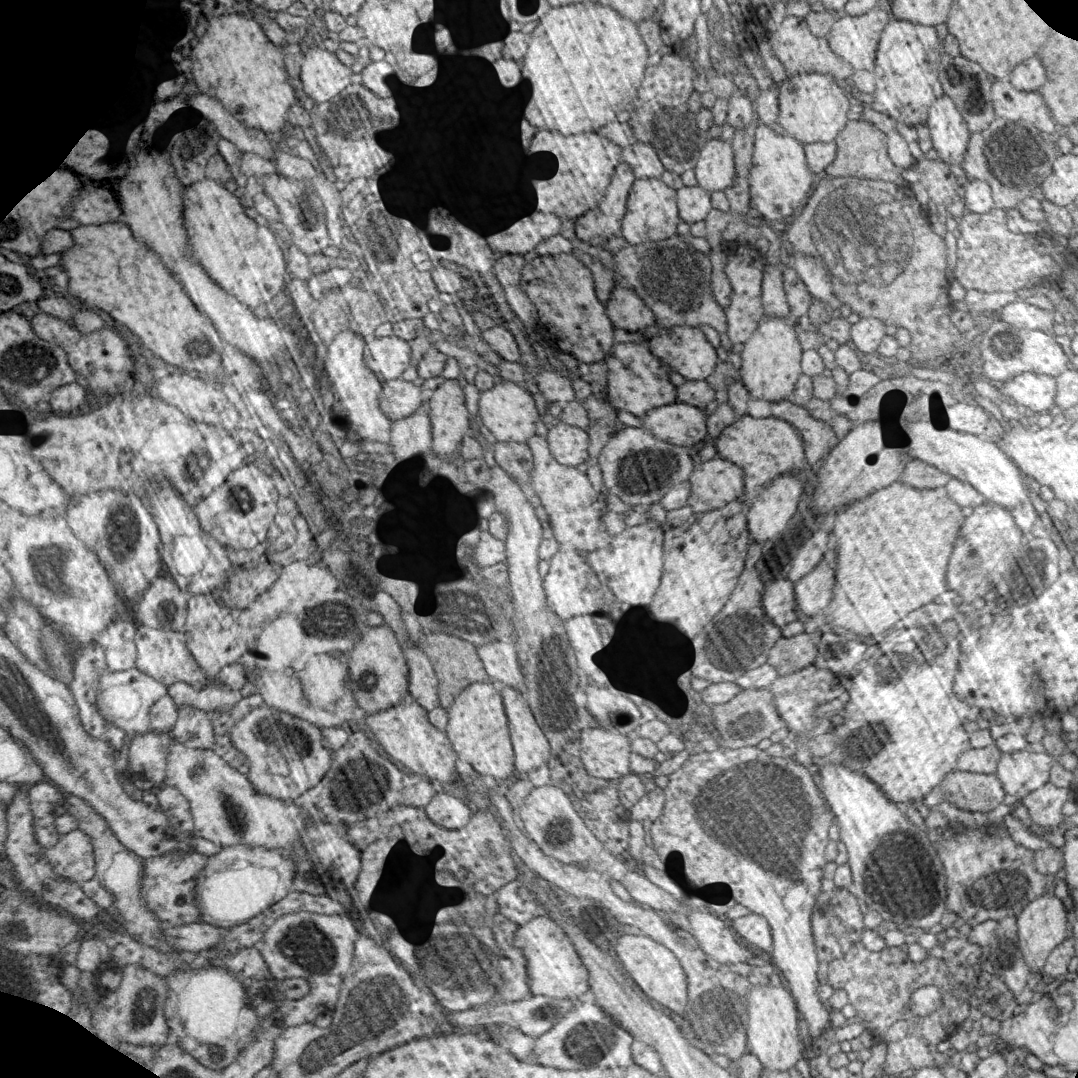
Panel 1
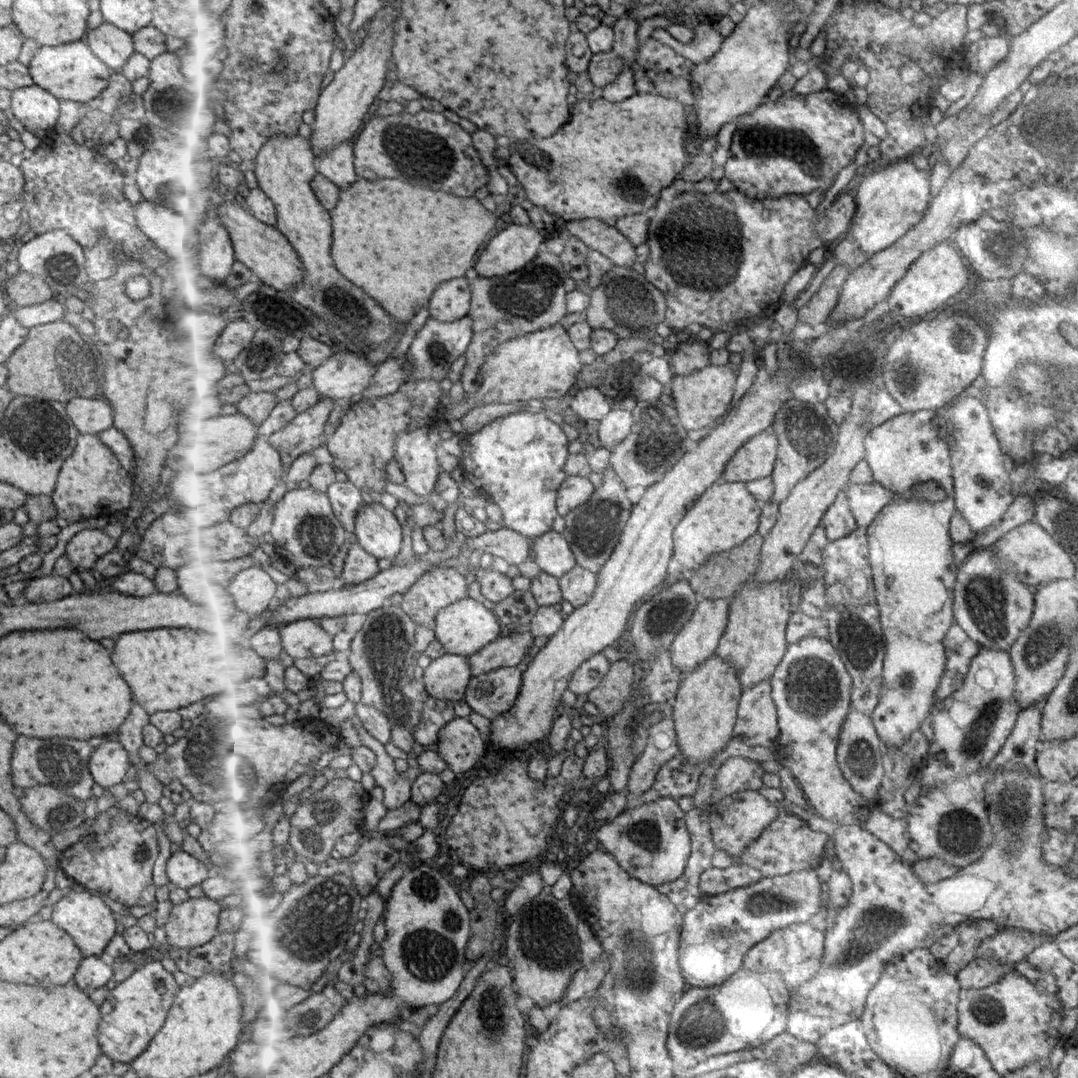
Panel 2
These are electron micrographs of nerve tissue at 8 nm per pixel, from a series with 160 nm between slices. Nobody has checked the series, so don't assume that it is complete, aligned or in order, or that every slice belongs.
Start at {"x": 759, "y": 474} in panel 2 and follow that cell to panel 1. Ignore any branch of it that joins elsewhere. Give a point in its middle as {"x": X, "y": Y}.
{"x": 530, "y": 744}

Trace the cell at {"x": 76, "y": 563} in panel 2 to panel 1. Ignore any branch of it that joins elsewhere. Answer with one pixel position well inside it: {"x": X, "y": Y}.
{"x": 714, "y": 166}

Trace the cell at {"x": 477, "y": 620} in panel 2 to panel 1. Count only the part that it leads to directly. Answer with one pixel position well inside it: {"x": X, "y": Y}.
{"x": 508, "y": 410}

